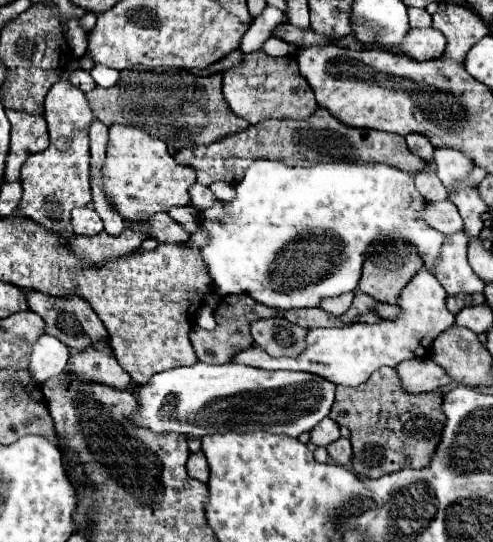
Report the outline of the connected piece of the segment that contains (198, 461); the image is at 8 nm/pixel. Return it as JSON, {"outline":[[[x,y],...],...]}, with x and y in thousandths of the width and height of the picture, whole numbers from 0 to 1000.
{"outline":[[[410,832],[385,836],[377,865],[381,865],[381,876],[385,876],[389,884],[398,884],[398,887],[406,887],[406,891],[418,891],[418,887],[422,887],[426,865],[422,865],[422,851],[418,851],[418,843],[414,843]]]}

